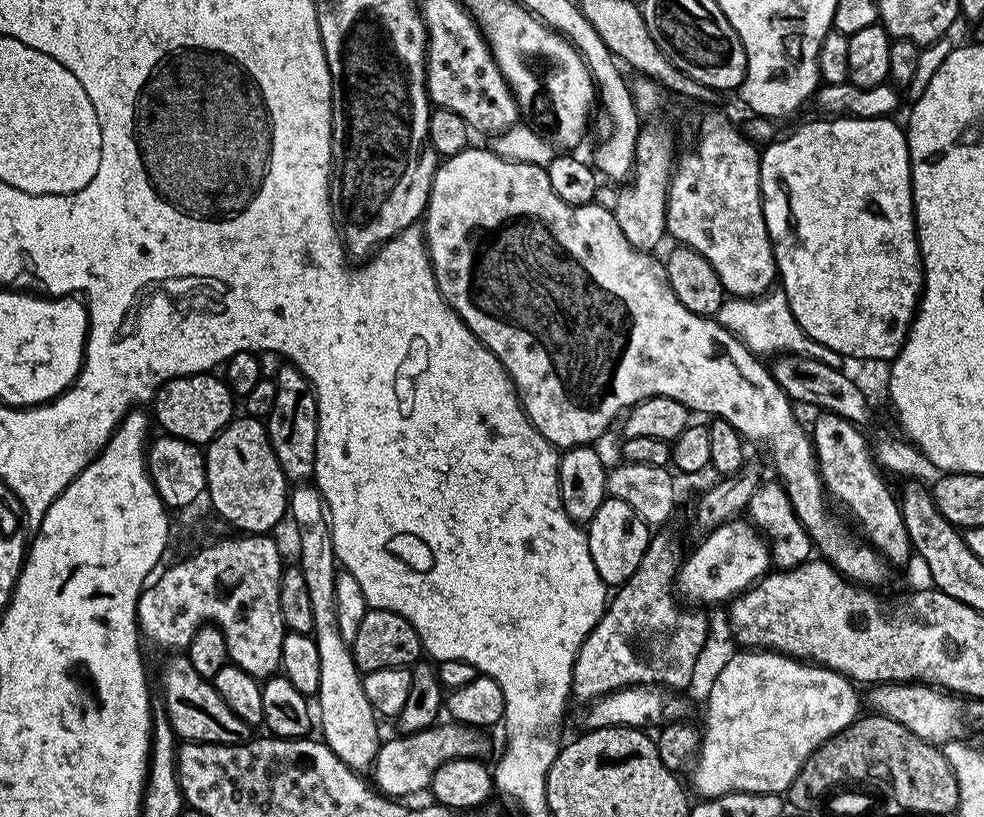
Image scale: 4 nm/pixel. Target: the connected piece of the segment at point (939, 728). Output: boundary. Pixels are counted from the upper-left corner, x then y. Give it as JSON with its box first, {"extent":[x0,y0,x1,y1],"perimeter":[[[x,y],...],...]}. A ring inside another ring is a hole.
{"extent":[871,682,964,746],"perimeter":[[[880,682],[871,689],[872,704],[881,716],[889,716],[894,722],[906,726],[918,738],[942,746],[951,740],[961,739],[964,732],[964,708],[955,695],[937,690],[923,682]]]}

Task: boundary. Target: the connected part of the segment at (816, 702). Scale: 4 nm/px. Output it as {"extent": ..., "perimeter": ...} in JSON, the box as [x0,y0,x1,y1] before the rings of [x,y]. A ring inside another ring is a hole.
{"extent":[691,650,861,800],"perimeter":[[[740,650],[721,666],[720,673],[712,680],[699,751],[694,756],[691,791],[706,800],[728,792],[787,793],[810,754],[861,715],[856,691],[857,685],[848,677],[818,664],[771,650]]]}

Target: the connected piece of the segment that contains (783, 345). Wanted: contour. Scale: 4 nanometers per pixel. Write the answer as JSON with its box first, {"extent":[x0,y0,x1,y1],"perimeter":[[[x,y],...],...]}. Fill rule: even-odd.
{"extent":[714,290,818,358],"perimeter":[[[783,290],[766,292],[755,300],[725,299],[714,319],[728,332],[733,332],[751,352],[761,358],[775,358],[781,354],[816,356],[818,346],[798,326],[790,310],[790,302]]]}

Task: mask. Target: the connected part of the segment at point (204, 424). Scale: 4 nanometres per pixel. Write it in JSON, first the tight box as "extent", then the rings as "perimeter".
{"extent":[154,375,233,446],"perimeter":[[[219,375],[179,376],[156,389],[154,420],[164,427],[161,429],[169,436],[177,436],[191,444],[207,446],[233,420],[232,403],[232,391]]]}

